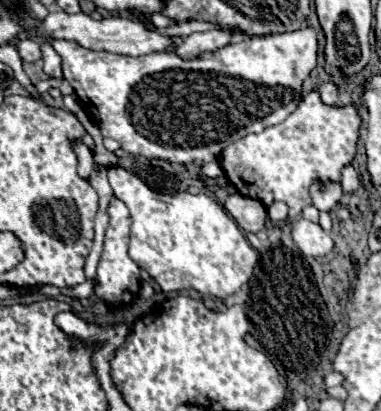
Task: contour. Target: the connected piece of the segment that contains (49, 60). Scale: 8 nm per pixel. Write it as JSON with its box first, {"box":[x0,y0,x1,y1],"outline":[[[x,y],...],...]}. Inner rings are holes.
{"box":[42,39,62,77],"outline":[[[42,39],[42,61],[44,61],[44,73],[48,77],[62,77],[62,67],[60,67],[60,57],[52,49],[48,39]]]}

